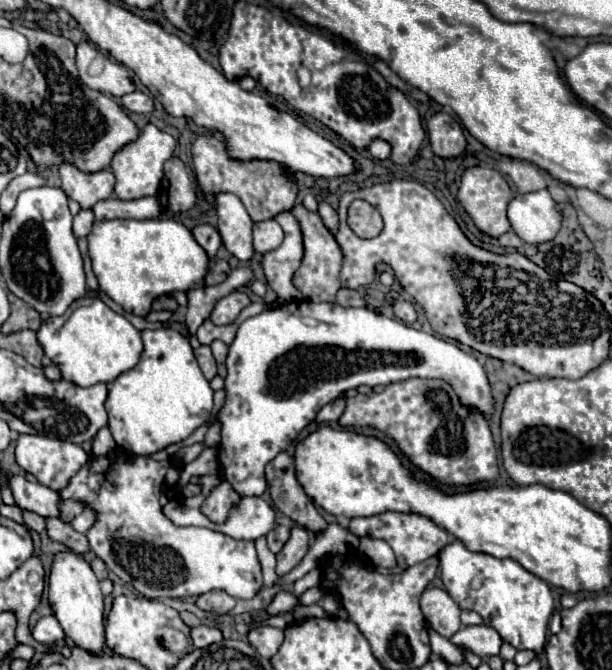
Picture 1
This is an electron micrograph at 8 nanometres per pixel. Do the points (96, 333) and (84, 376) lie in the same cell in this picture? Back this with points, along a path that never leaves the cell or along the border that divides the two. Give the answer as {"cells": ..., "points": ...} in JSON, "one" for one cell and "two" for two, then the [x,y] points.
{"cells":"one","points":[[83,367]]}

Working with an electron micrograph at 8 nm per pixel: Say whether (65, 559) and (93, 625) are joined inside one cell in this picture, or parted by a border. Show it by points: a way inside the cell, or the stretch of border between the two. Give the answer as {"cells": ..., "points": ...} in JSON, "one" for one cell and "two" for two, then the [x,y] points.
{"cells":"one","points":[[72,581]]}

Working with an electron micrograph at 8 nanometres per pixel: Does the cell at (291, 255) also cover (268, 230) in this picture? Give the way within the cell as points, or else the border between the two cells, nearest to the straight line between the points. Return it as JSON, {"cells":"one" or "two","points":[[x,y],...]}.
{"cells":"two","points":[[263,255],[276,250],[284,241],[284,231],[275,219]]}

